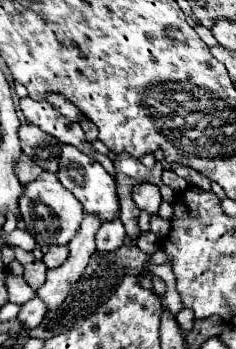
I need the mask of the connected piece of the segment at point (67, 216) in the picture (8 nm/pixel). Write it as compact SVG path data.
M43 172L37 180L25 184L25 190L19 200L19 210L27 224L27 232L37 240L39 246L69 244L85 214L81 204L77 204L77 200L73 198L73 194L61 186L57 174L47 174L47 172Z

